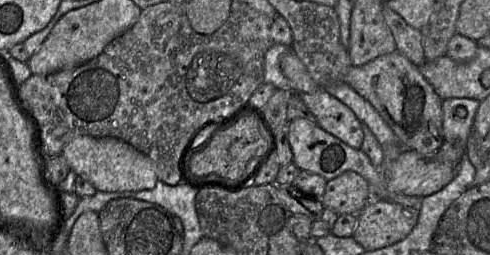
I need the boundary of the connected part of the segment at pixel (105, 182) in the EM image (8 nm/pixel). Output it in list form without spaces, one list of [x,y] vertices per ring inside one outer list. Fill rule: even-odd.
[[[78,136],[68,142],[60,153],[71,170],[93,184],[97,191],[122,192],[151,190],[158,176],[153,161],[129,143],[111,136]]]

